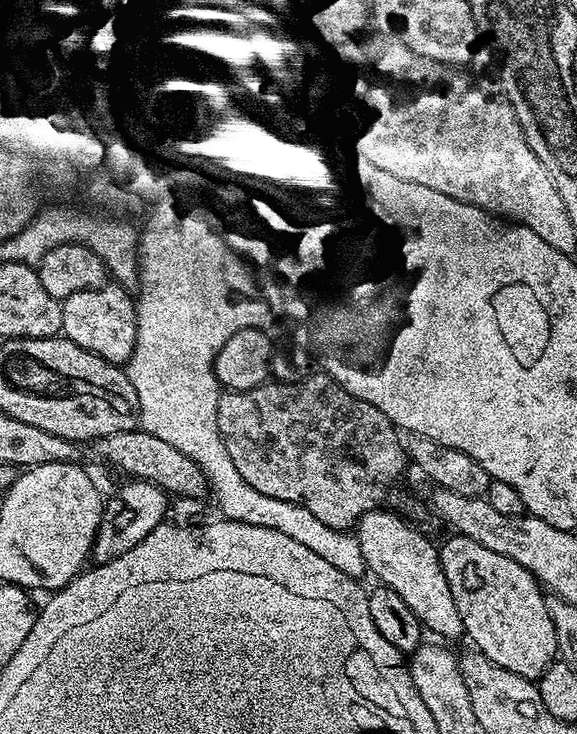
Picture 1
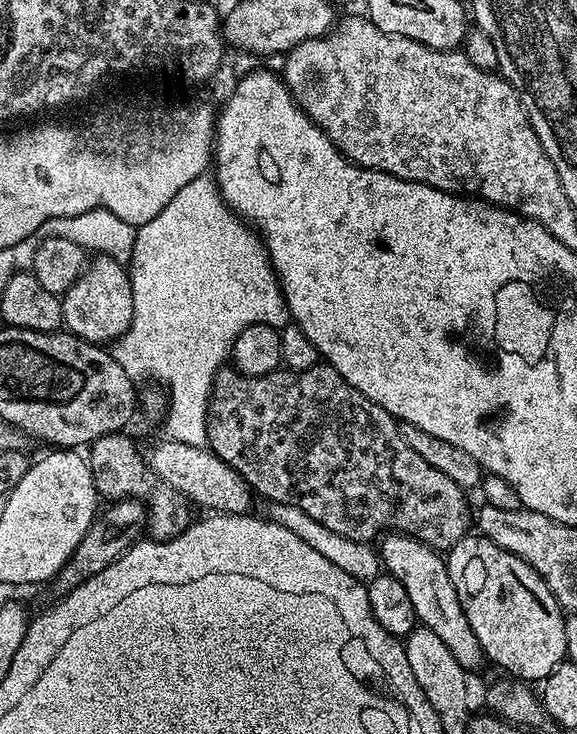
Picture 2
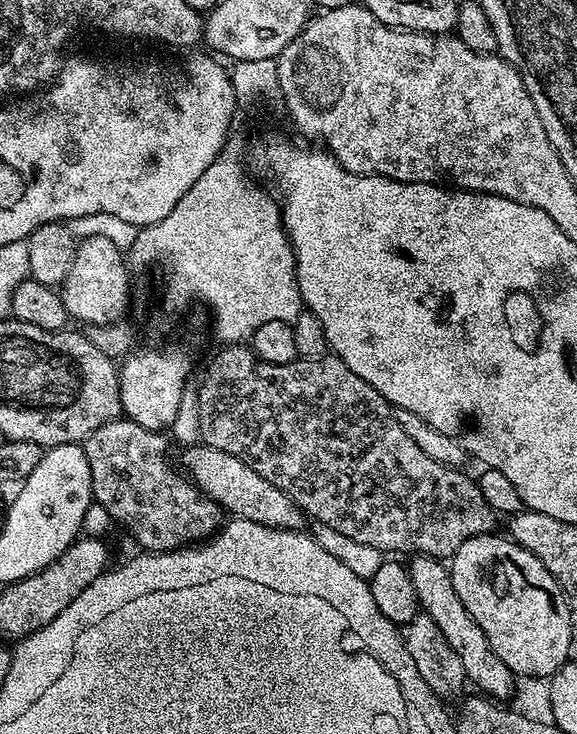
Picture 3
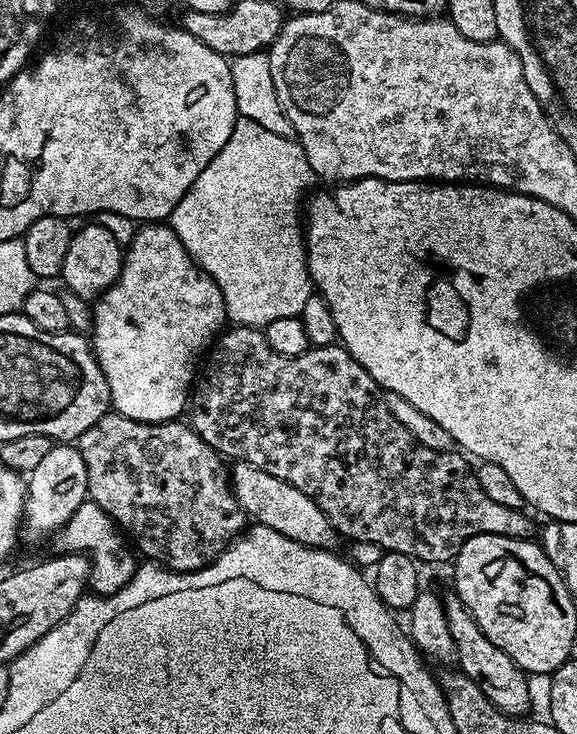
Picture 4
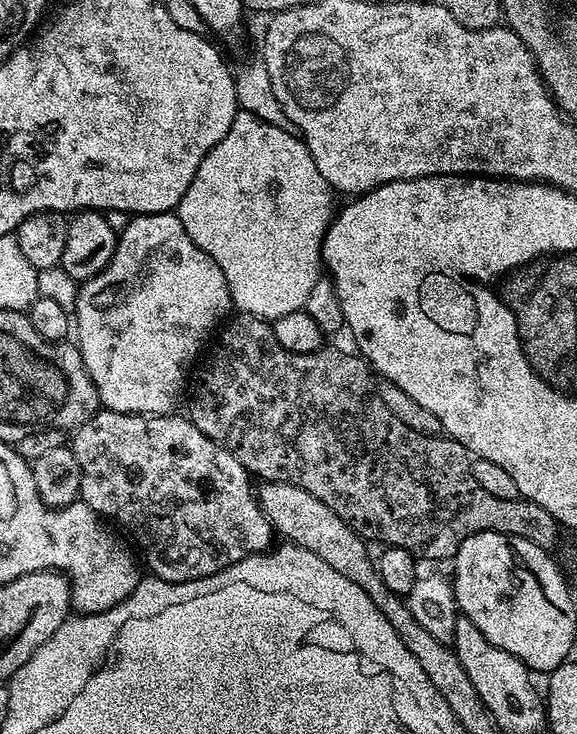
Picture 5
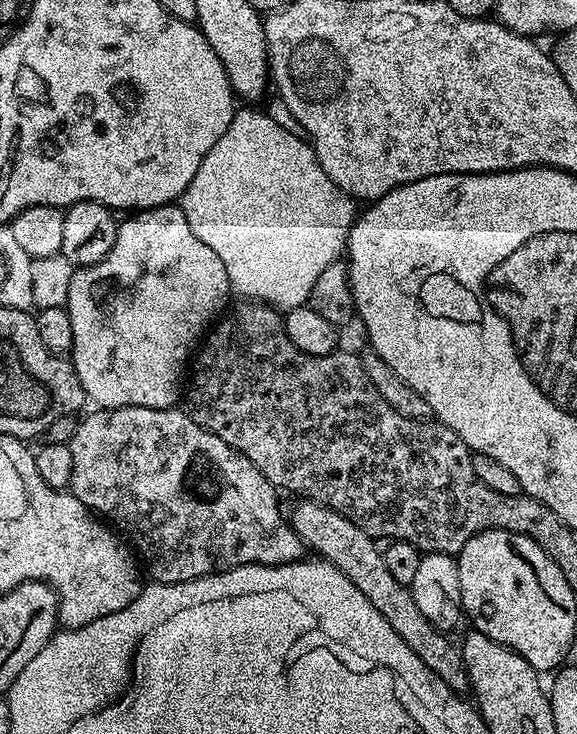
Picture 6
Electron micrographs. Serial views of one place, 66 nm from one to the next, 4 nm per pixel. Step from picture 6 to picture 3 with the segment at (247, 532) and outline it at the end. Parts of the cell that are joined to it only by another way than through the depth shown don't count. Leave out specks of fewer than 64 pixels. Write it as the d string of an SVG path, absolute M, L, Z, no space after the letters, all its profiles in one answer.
M121 418L106 422L82 444L86 462L90 462L93 501L102 505L117 525L124 524L144 552L198 545L215 536L222 524L220 505L205 496L187 475L176 476L177 469L168 461L167 439L164 432L146 430Z

